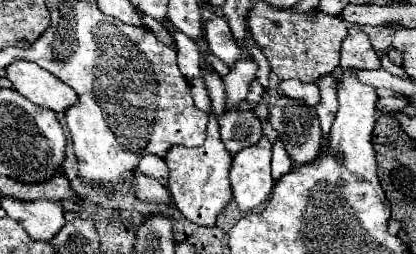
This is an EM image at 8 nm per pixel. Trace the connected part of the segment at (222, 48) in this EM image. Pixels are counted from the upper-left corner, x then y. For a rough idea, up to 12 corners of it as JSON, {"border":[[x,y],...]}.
{"border":[[223,16],[203,22],[205,40],[229,68],[243,48]]}

